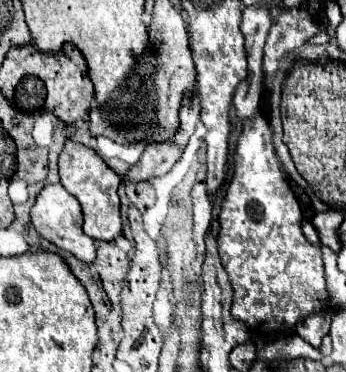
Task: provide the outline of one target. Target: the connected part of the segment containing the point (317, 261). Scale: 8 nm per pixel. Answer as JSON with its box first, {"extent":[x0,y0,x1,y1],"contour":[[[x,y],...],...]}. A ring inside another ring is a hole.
{"extent":[218,113,328,331],"contour":[[[258,113],[252,119],[244,119],[242,125],[244,129],[234,151],[234,175],[222,199],[222,209],[218,217],[218,251],[234,289],[232,315],[238,321],[246,323],[250,329],[294,331],[296,321],[300,321],[308,313],[328,309],[322,251],[314,247],[302,233],[302,211],[284,171],[280,169],[280,161],[272,145],[270,121],[262,113]]]}

